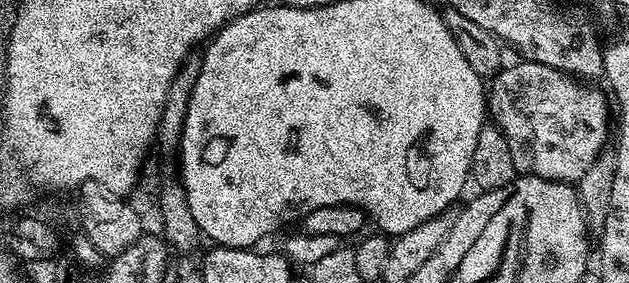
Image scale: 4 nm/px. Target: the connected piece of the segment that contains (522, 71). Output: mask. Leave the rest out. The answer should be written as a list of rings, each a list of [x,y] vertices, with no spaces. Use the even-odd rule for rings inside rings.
[[[522,59],[521,64],[513,64],[502,67],[501,71],[496,76],[492,77],[491,83],[487,88],[487,112],[491,117],[492,123],[500,128],[501,133],[507,138],[507,146],[511,146],[511,158],[515,158],[515,166],[518,173],[527,176],[538,176],[544,180],[559,180],[562,184],[573,184],[581,180],[583,174],[587,174],[587,169],[591,167],[591,162],[595,162],[595,158],[599,158],[599,154],[606,151],[608,142],[611,140],[611,132],[609,136],[609,104],[605,101],[606,93],[600,92],[597,88],[588,88],[588,83],[578,82],[570,73],[560,72],[551,66],[543,66],[537,64],[533,60]]]

